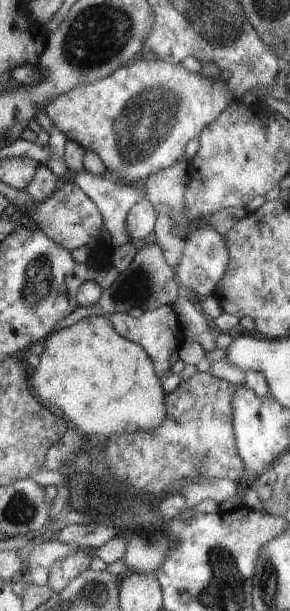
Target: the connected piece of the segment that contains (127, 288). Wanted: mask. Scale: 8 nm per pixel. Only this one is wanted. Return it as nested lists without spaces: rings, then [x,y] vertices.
[[[153,241],[145,243],[135,253],[129,267],[118,273],[115,280],[102,289],[101,295],[99,295],[99,299],[94,305],[88,307],[76,306],[69,315],[53,325],[53,330],[73,325],[73,323],[87,317],[107,317],[113,313],[127,313],[132,308],[140,308],[145,312],[163,305],[171,307],[173,301],[177,301],[177,289],[179,289],[178,284],[174,281],[173,273],[173,268],[165,263],[157,243],[153,243]]]

